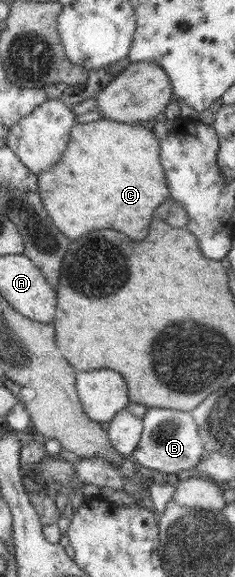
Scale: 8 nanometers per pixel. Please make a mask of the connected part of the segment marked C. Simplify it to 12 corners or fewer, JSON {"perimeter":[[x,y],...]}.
{"perimeter":[[74,124],[38,193],[71,240],[149,232],[170,196],[149,125]]}

